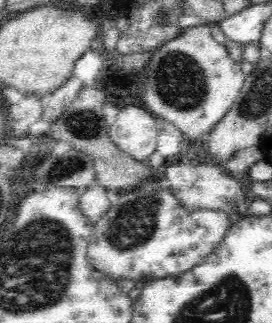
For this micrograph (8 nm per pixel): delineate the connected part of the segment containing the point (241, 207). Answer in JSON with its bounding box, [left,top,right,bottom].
[166,162,250,226]

